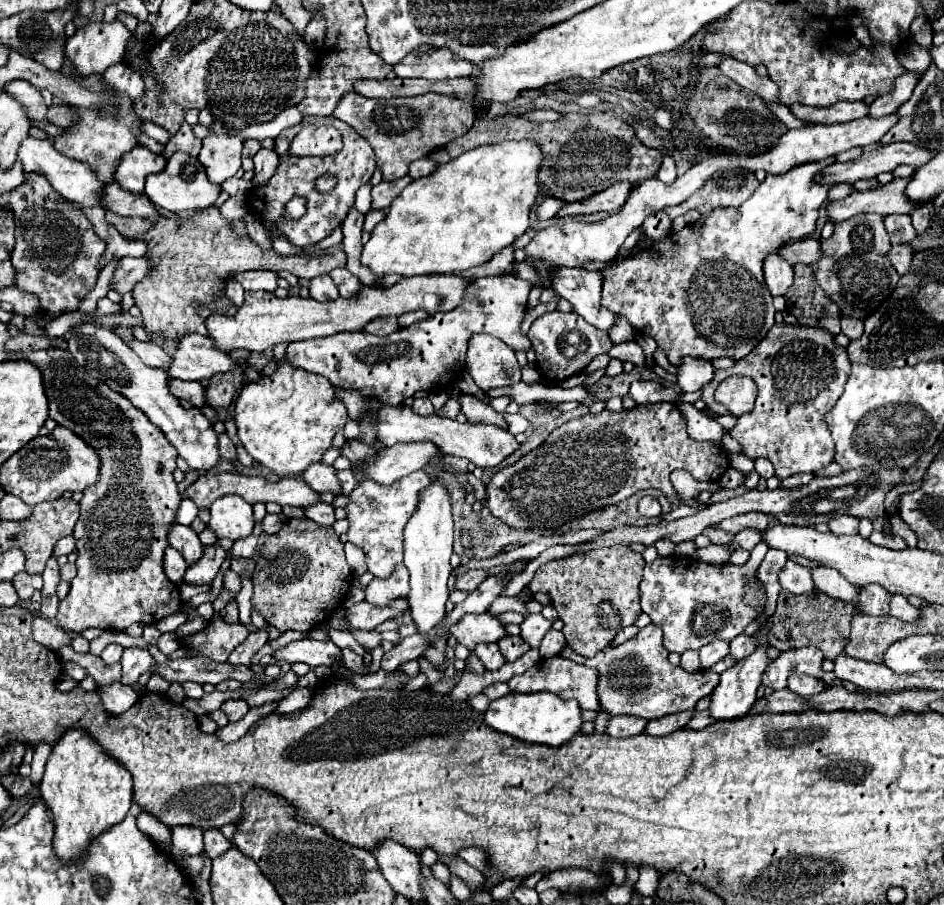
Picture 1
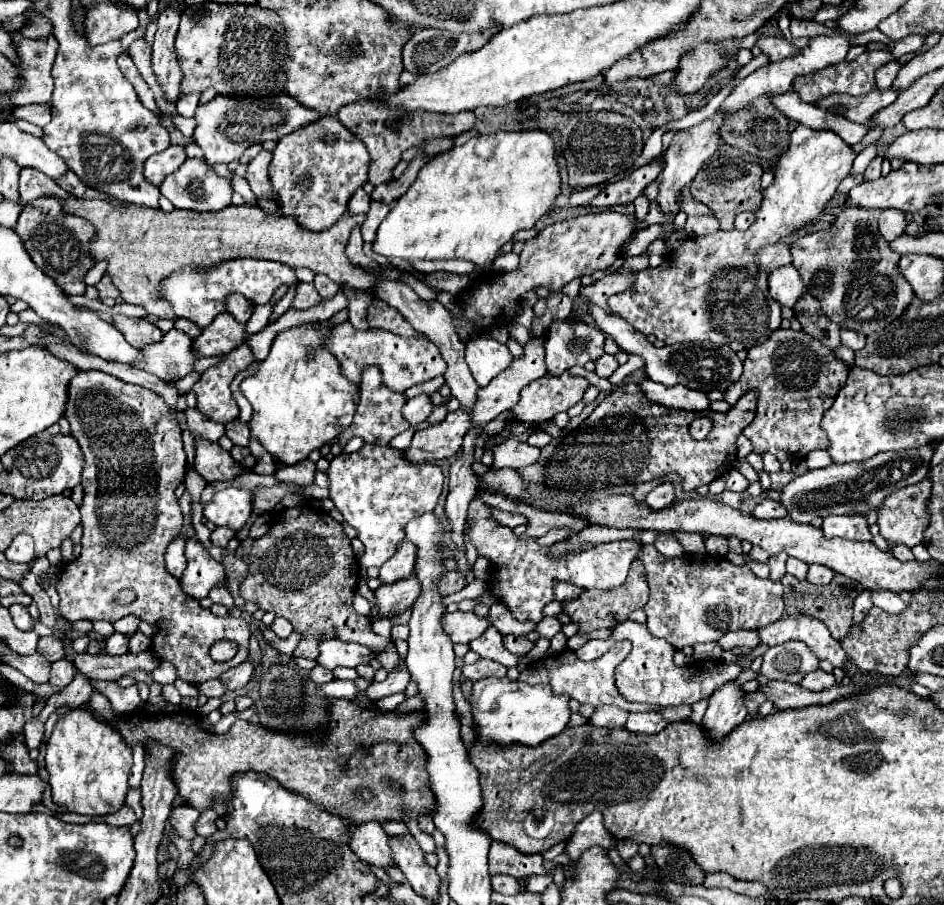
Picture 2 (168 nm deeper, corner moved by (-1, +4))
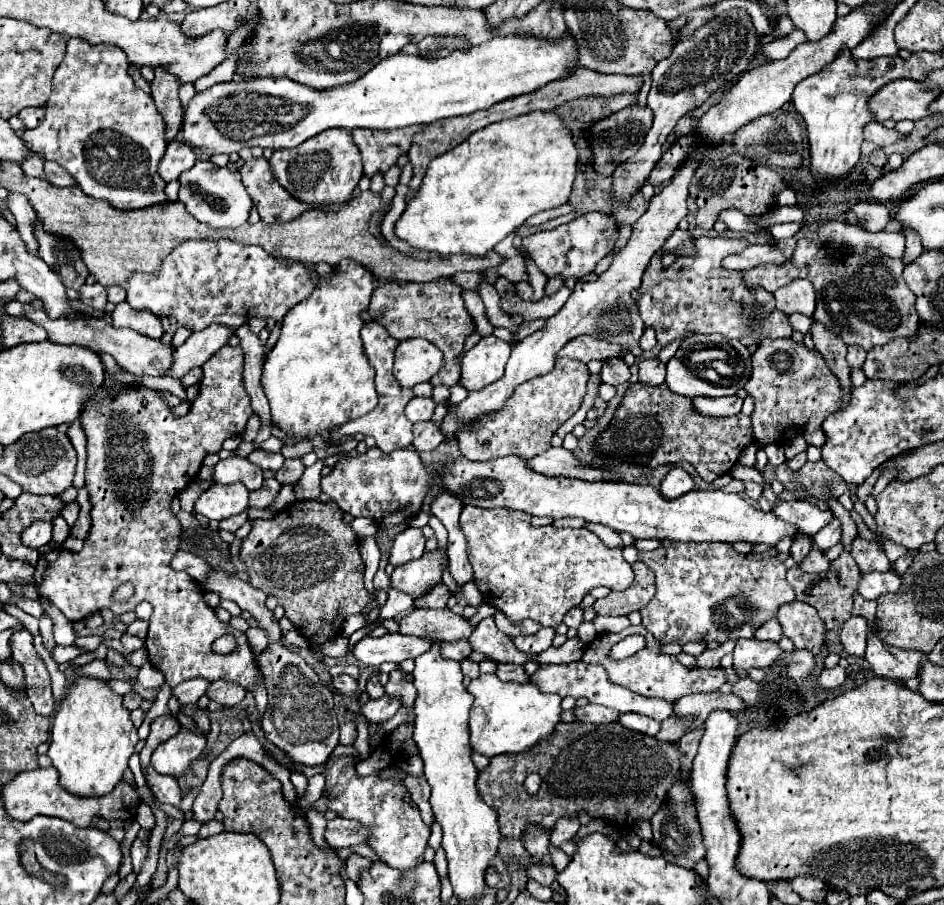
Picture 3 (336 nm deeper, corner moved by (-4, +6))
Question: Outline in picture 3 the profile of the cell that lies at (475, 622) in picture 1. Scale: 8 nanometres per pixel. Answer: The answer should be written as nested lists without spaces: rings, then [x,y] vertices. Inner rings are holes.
[[[415,608],[407,616],[403,616],[397,624],[399,624],[399,634],[435,638],[445,642],[469,638],[473,632],[473,626],[469,624],[469,620],[453,614],[449,608],[443,608],[443,610]]]

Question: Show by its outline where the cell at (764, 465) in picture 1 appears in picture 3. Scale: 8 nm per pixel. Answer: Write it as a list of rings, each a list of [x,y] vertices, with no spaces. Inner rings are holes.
[[[769,444],[769,446],[765,446],[763,450],[765,450],[765,452],[767,452],[767,456],[769,456],[769,464],[779,466],[779,464],[783,464],[783,462],[785,462],[783,446],[779,446],[779,444]]]

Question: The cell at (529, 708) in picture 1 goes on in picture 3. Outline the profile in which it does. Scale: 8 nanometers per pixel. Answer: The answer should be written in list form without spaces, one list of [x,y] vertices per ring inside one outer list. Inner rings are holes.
[[[481,674],[479,678],[471,680],[467,690],[475,696],[469,718],[471,748],[487,758],[525,752],[537,742],[545,740],[559,722],[561,696],[543,694],[533,682],[501,682],[495,674]]]

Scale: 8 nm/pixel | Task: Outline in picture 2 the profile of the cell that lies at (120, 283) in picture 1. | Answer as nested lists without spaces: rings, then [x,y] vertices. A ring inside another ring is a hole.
[[[108,274],[102,276],[102,280],[96,284],[98,292],[100,292],[100,298],[118,298],[118,290],[116,286],[112,284],[112,280],[108,278]]]

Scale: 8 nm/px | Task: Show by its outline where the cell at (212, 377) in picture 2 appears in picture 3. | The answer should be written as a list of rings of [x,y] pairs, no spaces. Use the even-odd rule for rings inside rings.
[[[223,346],[219,352],[215,352],[215,354],[203,364],[203,380],[201,380],[201,384],[199,384],[199,396],[195,398],[195,402],[191,404],[191,410],[189,410],[183,418],[177,418],[177,416],[171,414],[171,408],[169,408],[169,406],[165,404],[165,400],[161,398],[161,392],[155,392],[155,390],[149,390],[149,388],[129,388],[129,390],[125,390],[125,392],[121,392],[121,394],[117,394],[117,396],[109,396],[109,394],[105,392],[105,388],[99,388],[99,390],[93,394],[93,398],[87,402],[87,406],[85,406],[85,410],[83,410],[83,414],[81,414],[81,424],[83,424],[83,430],[85,430],[85,434],[87,434],[87,470],[85,470],[85,486],[87,486],[87,490],[89,490],[89,498],[91,498],[91,504],[93,504],[93,508],[91,508],[91,522],[93,522],[93,524],[91,524],[89,536],[85,538],[85,546],[83,546],[81,552],[69,552],[69,550],[63,550],[63,548],[55,548],[55,550],[51,550],[51,552],[47,552],[47,554],[41,554],[39,560],[37,560],[37,564],[35,564],[35,574],[33,574],[33,578],[35,578],[35,588],[37,588],[39,598],[45,598],[47,602],[51,602],[51,604],[53,604],[55,608],[59,608],[59,610],[63,612],[63,616],[65,616],[67,620],[71,620],[71,622],[83,620],[83,618],[87,618],[87,616],[91,616],[91,614],[103,610],[103,608],[109,608],[109,610],[113,610],[115,616],[121,616],[123,612],[133,610],[139,602],[143,602],[143,600],[149,602],[149,604],[153,606],[153,614],[151,614],[149,634],[147,634],[147,638],[145,638],[145,648],[147,648],[147,652],[149,652],[151,664],[153,664],[157,670],[163,672],[165,682],[167,682],[169,686],[177,686],[177,684],[181,684],[181,682],[185,682],[185,680],[191,680],[191,678],[205,678],[205,680],[209,680],[209,682],[215,682],[215,680],[237,682],[237,684],[241,684],[241,686],[249,692],[249,690],[255,688],[255,684],[257,684],[259,678],[261,678],[261,672],[259,672],[259,666],[257,666],[257,662],[255,662],[255,654],[253,654],[253,650],[251,650],[251,646],[249,646],[249,642],[247,642],[247,636],[245,636],[243,632],[235,630],[233,626],[223,624],[223,622],[217,618],[215,610],[211,610],[211,608],[203,602],[203,590],[201,590],[201,586],[199,586],[195,580],[191,580],[191,576],[187,576],[187,574],[183,574],[183,572],[175,572],[175,570],[171,570],[171,566],[169,566],[171,558],[173,558],[175,552],[179,550],[179,536],[181,536],[181,524],[179,524],[177,516],[171,512],[171,500],[173,500],[187,484],[191,484],[191,482],[197,478],[197,472],[199,472],[199,468],[201,468],[201,464],[203,464],[203,458],[205,458],[207,454],[217,454],[217,452],[221,450],[221,444],[223,444],[227,438],[231,438],[231,436],[241,436],[241,434],[245,432],[245,424],[247,424],[249,416],[251,416],[251,402],[249,402],[249,394],[245,392],[245,386],[243,386],[243,350],[241,350],[241,346],[235,346],[235,348],[233,348],[233,346]],[[125,582],[133,584],[135,592],[133,592],[133,596],[131,596],[129,600],[125,600],[125,602],[115,602],[115,600],[113,600],[113,592],[115,592],[121,584],[125,584]],[[225,634],[231,634],[231,636],[235,638],[235,642],[237,642],[237,648],[235,648],[229,656],[215,654],[213,648],[211,648],[213,642],[215,642],[217,638],[225,636]]]

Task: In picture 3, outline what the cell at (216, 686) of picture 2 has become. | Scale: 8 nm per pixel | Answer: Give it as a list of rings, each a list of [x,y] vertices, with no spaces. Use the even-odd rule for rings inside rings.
[[[195,678],[195,680],[187,680],[175,688],[171,688],[171,694],[179,700],[181,706],[189,706],[189,704],[197,704],[197,700],[205,694],[209,682],[203,678]]]

